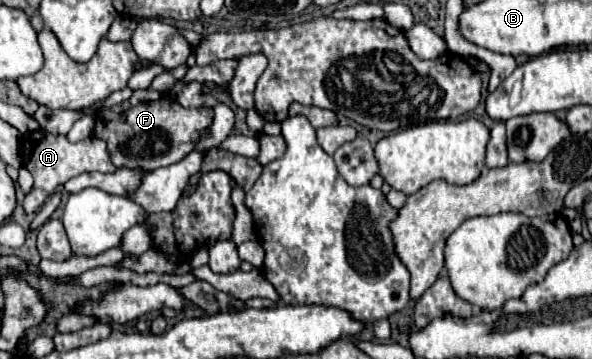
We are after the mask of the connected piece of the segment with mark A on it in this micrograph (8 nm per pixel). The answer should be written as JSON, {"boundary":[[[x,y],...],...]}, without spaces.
{"boundary":[[[37,130],[25,138],[23,148],[25,148],[25,166],[35,178],[31,192],[27,192],[27,196],[23,200],[23,208],[27,214],[35,212],[49,198],[49,194],[53,190],[63,186],[63,182],[71,180],[73,176],[79,176],[83,172],[115,172],[117,170],[113,166],[113,162],[109,160],[105,142],[95,138],[95,136],[89,136],[77,144],[71,144],[67,140],[67,136],[61,136],[61,134],[53,136],[53,134],[47,134],[43,130]]]}

